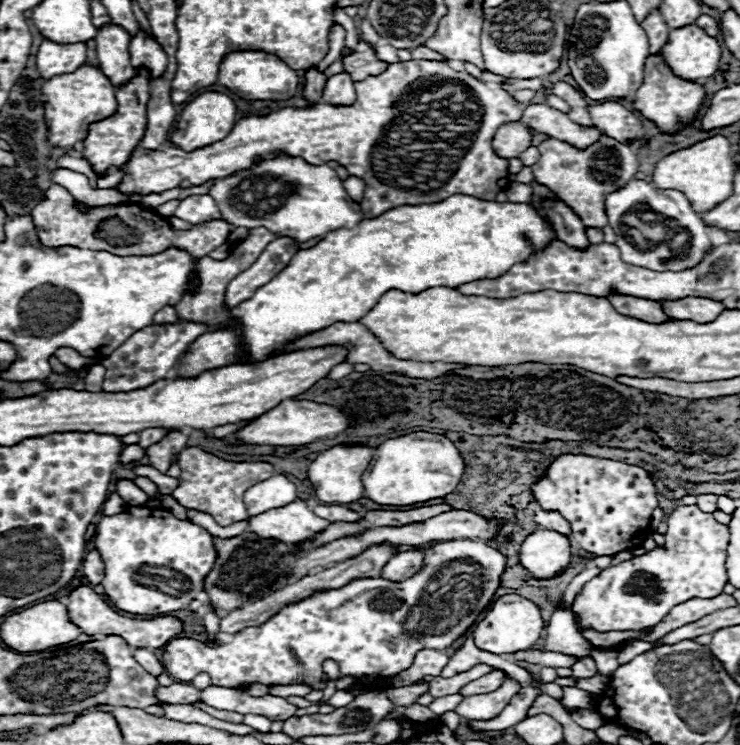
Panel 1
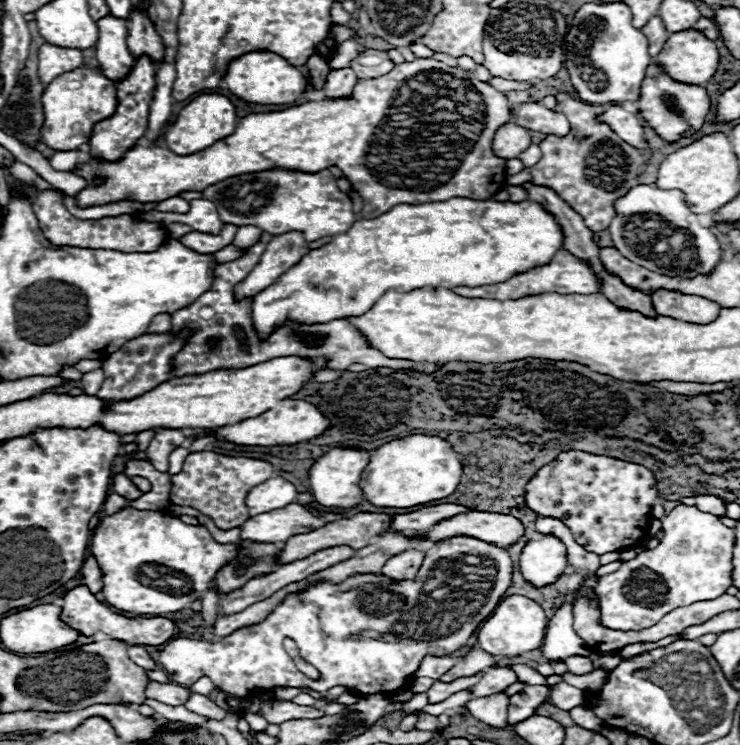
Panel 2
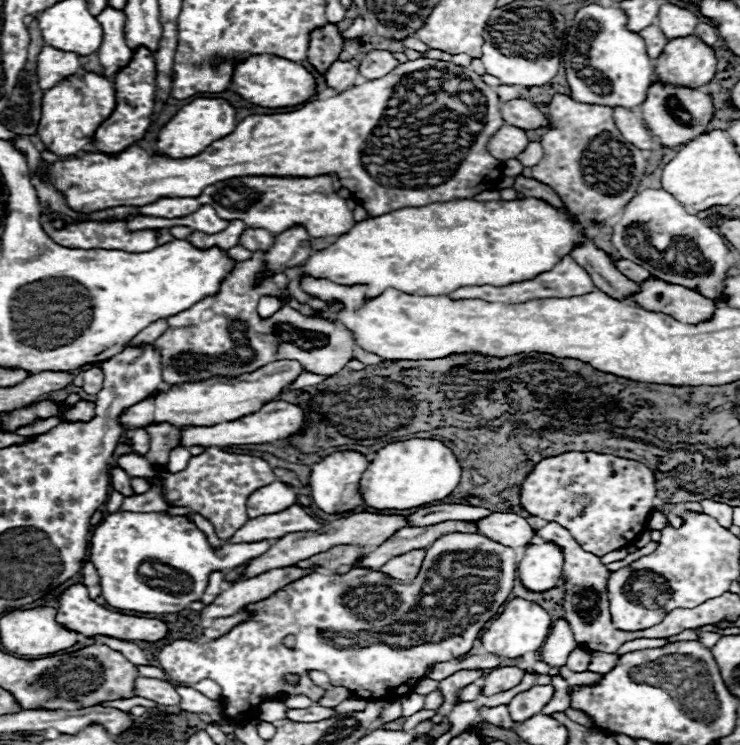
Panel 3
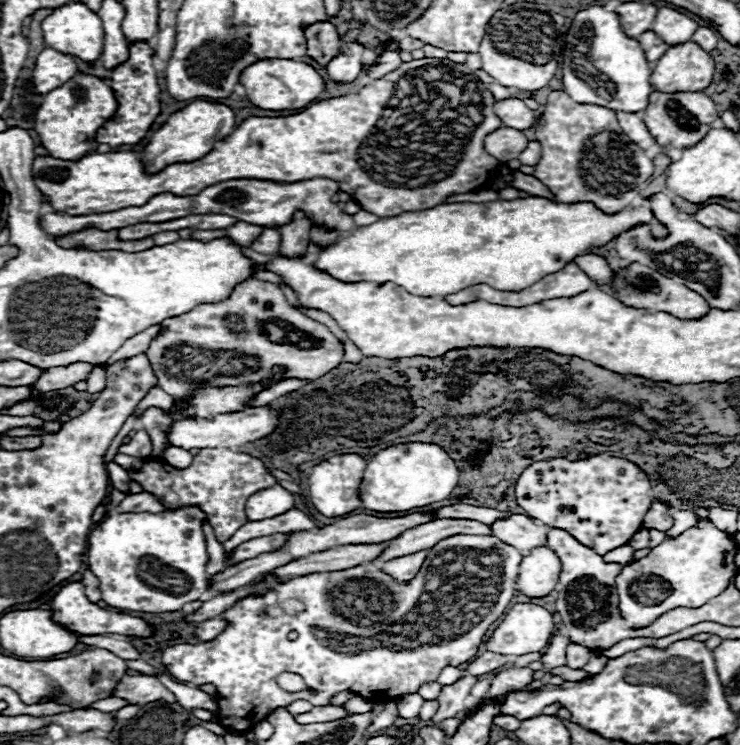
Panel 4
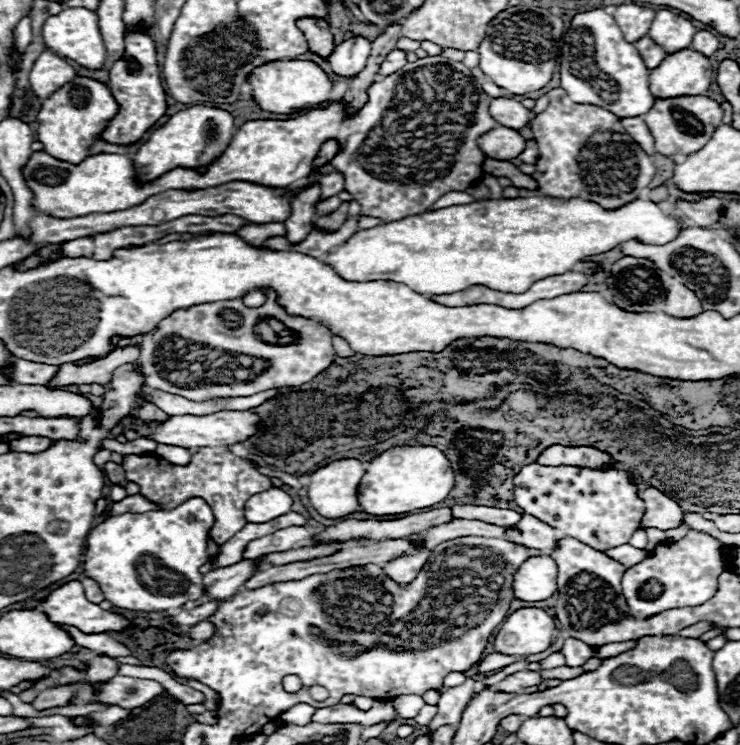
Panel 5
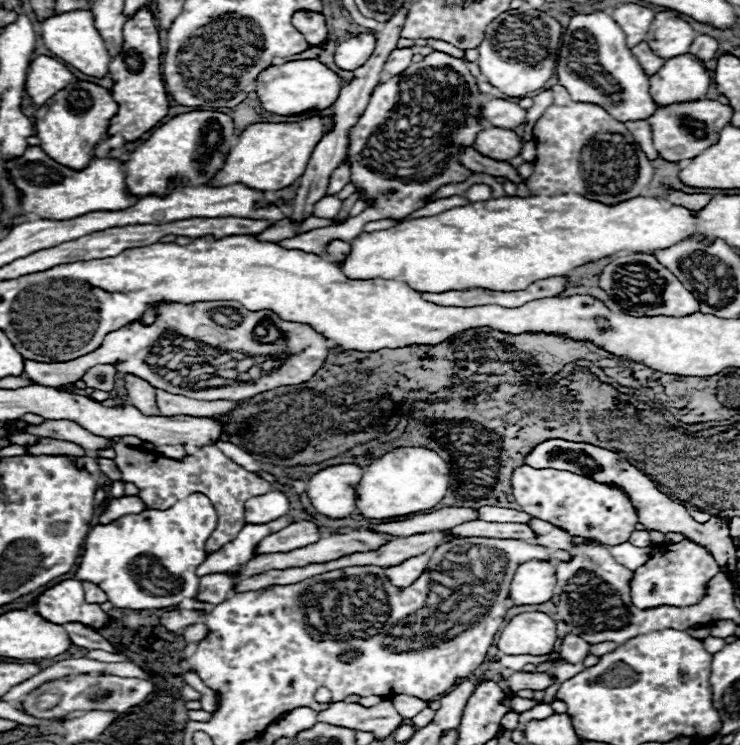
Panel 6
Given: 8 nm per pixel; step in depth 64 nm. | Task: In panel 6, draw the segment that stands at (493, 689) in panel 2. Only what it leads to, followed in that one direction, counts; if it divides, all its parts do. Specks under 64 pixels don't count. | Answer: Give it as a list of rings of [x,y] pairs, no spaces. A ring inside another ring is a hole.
[[[516,672],[510,676],[512,690],[546,690],[556,682],[556,678],[548,672]]]

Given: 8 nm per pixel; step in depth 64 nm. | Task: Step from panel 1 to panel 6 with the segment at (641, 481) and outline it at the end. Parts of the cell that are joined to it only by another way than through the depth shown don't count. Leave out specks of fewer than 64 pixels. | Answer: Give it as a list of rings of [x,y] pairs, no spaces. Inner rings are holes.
[[[524,464],[512,472],[512,494],[520,508],[534,518],[560,526],[574,536],[594,538],[596,542],[610,546],[626,542],[634,532],[634,524],[638,522],[636,510],[624,492],[564,470],[532,468]]]

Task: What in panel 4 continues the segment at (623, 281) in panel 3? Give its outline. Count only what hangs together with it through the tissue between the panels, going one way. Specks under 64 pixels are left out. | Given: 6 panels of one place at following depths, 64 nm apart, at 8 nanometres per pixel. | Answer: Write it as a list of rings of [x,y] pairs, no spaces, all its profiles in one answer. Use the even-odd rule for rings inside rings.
[[[582,254],[574,260],[582,272],[586,272],[592,280],[596,280],[598,284],[610,284],[614,270],[608,266],[608,262],[596,254]]]

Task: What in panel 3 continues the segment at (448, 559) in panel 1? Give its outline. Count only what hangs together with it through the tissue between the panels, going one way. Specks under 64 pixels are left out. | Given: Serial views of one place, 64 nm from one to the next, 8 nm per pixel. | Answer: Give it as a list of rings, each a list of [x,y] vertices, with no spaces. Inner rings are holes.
[[[448,534],[448,536],[442,536],[440,540],[436,540],[428,550],[426,550],[426,558],[422,562],[422,568],[418,572],[418,576],[408,582],[408,584],[396,584],[392,582],[390,576],[384,576],[382,572],[376,572],[376,570],[370,570],[370,568],[352,568],[350,572],[346,574],[320,574],[320,572],[314,572],[310,576],[304,576],[302,580],[294,580],[294,584],[288,584],[286,588],[280,588],[278,592],[274,592],[274,596],[268,596],[266,600],[260,600],[260,602],[254,602],[254,604],[248,604],[248,608],[244,608],[244,612],[250,612],[250,618],[236,624],[228,634],[224,634],[222,638],[216,638],[212,642],[206,642],[206,644],[198,644],[198,642],[190,642],[190,640],[174,640],[172,644],[164,646],[158,660],[160,660],[160,668],[168,674],[168,680],[172,682],[180,682],[180,684],[196,684],[204,678],[210,678],[214,680],[220,688],[222,688],[222,698],[220,698],[220,704],[222,704],[222,714],[226,720],[230,722],[238,722],[238,724],[246,724],[250,720],[254,720],[252,716],[258,714],[258,708],[262,702],[266,700],[282,700],[284,696],[308,696],[310,700],[318,702],[322,696],[324,696],[324,688],[316,686],[308,672],[310,670],[320,670],[324,672],[328,678],[330,678],[330,684],[332,686],[344,686],[348,688],[350,692],[354,692],[354,696],[358,698],[366,698],[366,700],[388,700],[388,698],[394,698],[394,696],[402,696],[402,694],[408,694],[414,690],[414,686],[418,684],[418,680],[426,678],[428,674],[428,668],[432,668],[434,664],[440,664],[440,662],[450,662],[450,660],[456,660],[460,656],[464,656],[464,652],[470,652],[472,646],[474,646],[474,640],[478,640],[480,636],[480,630],[486,626],[488,620],[496,618],[496,614],[500,612],[500,608],[508,602],[508,596],[514,588],[514,580],[516,580],[516,550],[510,548],[510,546],[502,546],[482,534]],[[288,634],[294,634],[296,636],[296,644],[292,648],[284,646],[284,638]],[[286,674],[298,674],[300,676],[300,684],[298,686],[288,686],[282,678]]]

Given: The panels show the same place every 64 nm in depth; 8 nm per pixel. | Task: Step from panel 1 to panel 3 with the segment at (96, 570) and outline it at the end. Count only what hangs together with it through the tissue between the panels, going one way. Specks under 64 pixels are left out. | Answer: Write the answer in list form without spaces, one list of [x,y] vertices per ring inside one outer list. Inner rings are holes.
[[[86,562],[82,568],[82,574],[84,574],[84,586],[88,588],[88,596],[96,600],[100,596],[100,578],[96,574],[96,568],[90,562]]]

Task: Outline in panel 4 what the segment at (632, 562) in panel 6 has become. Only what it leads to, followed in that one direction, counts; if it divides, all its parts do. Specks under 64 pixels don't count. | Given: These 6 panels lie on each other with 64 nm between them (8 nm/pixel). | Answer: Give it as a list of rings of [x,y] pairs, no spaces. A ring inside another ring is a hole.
[[[626,544],[626,546],[620,546],[620,548],[616,548],[616,550],[608,552],[603,556],[603,559],[605,562],[628,566],[628,564],[632,564],[632,562],[634,562],[634,554],[636,554],[636,550],[634,550],[630,544]]]

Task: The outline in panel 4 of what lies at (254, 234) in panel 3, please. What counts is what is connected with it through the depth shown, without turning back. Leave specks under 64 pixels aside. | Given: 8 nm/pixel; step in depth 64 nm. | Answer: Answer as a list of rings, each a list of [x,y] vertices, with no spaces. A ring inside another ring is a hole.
[[[266,230],[266,232],[262,232],[262,236],[250,248],[254,252],[260,252],[260,254],[276,254],[276,252],[280,252],[280,242],[282,242],[280,232]]]

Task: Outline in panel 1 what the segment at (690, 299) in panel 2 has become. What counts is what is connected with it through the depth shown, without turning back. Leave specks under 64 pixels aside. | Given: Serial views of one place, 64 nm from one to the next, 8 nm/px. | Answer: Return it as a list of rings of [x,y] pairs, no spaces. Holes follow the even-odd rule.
[[[686,296],[680,300],[662,300],[662,308],[666,308],[666,314],[674,320],[694,320],[694,322],[706,322],[720,316],[724,310],[724,304],[710,300],[710,298],[696,298]]]

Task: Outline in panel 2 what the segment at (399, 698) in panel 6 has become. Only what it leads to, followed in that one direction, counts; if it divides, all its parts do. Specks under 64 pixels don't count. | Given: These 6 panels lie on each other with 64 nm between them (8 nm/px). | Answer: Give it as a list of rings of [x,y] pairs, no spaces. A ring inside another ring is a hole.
[[[414,694],[410,702],[404,704],[404,712],[416,712],[422,710],[428,704],[428,696],[426,694]]]

